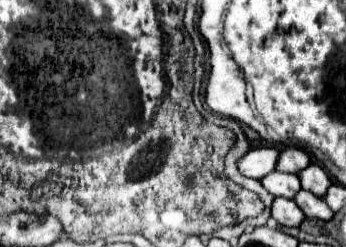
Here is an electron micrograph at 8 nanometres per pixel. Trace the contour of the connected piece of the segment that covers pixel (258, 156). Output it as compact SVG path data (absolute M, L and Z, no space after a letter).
M261 146L261 148L253 148L245 154L245 158L241 158L239 162L239 170L249 176L249 178L265 178L269 172L275 170L277 166L277 158L279 158L279 150L277 148L269 148L269 146Z

